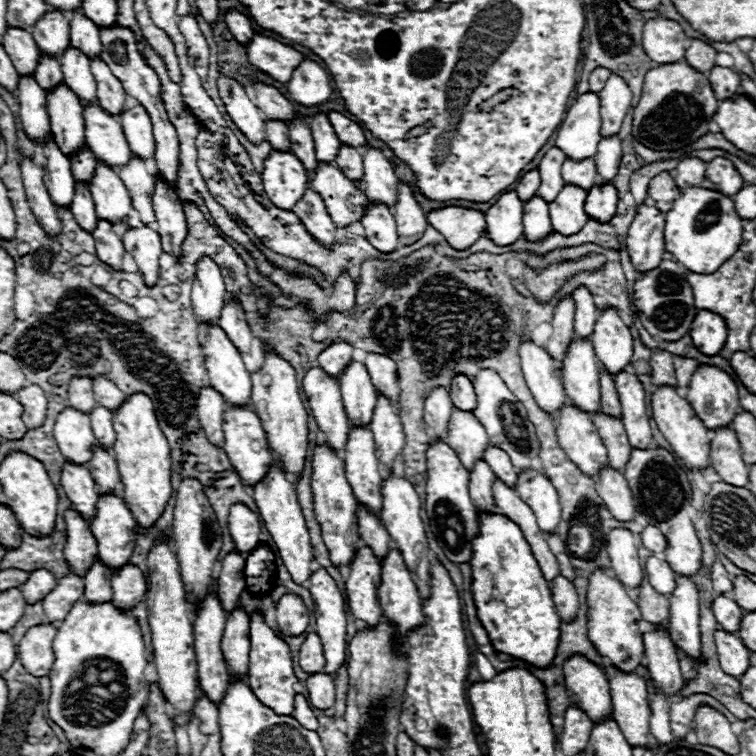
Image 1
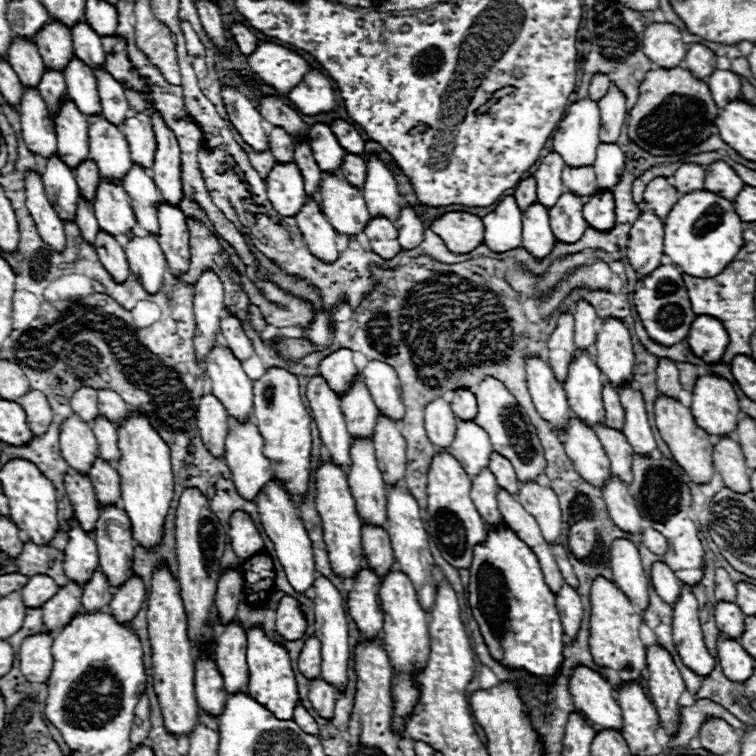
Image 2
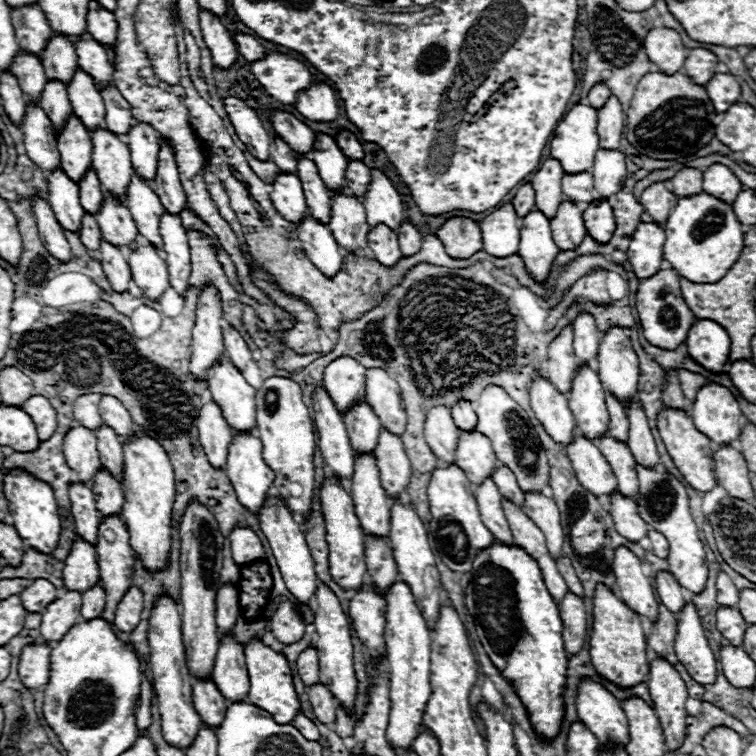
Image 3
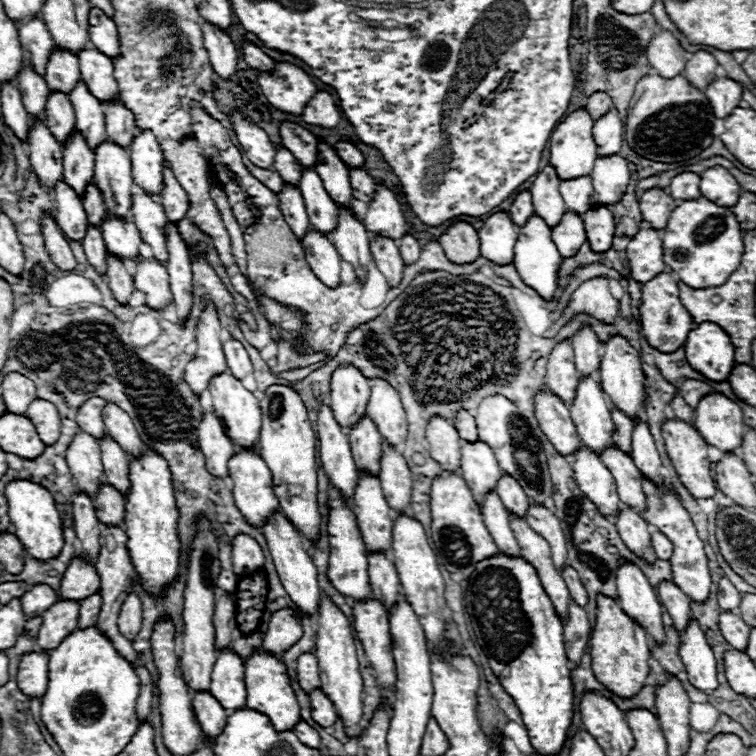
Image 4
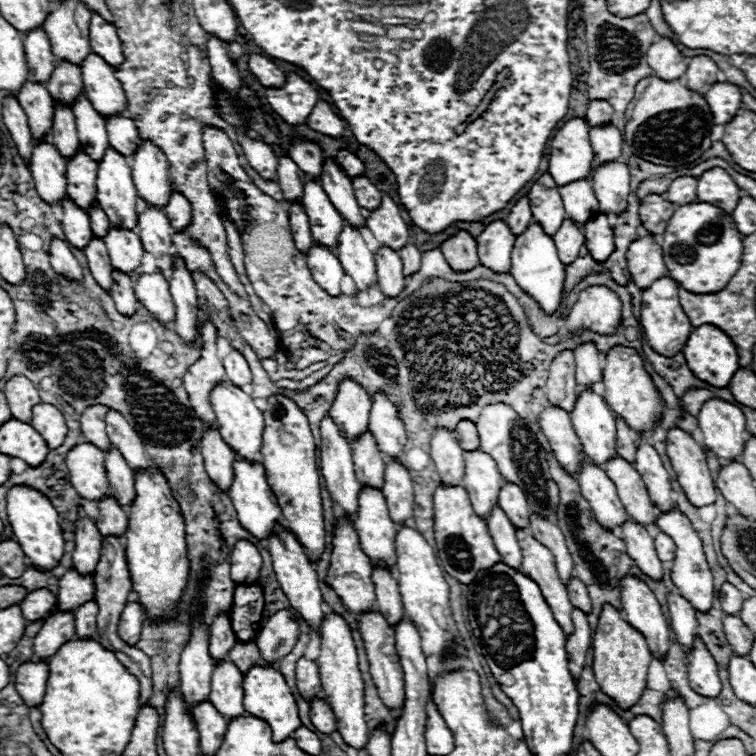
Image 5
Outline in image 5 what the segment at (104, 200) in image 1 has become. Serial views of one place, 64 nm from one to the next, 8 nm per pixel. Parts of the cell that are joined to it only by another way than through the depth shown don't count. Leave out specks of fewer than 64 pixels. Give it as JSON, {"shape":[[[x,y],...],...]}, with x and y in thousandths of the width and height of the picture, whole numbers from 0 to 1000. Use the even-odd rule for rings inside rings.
{"shape":[[[146,299],[140,315],[140,328],[146,333],[148,352],[156,357],[183,357],[185,344],[188,344],[188,320],[180,304],[167,304],[167,302],[153,302]]]}

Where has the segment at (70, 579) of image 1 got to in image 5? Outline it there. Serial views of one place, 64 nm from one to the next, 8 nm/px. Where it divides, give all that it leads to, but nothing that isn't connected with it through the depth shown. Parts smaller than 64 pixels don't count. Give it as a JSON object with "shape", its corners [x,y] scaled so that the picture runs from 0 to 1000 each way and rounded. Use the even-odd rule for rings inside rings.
{"shape":[[[71,804],[63,817],[58,817],[58,825],[45,844],[48,870],[66,870],[85,849],[98,844],[98,836],[98,810],[79,810]]]}

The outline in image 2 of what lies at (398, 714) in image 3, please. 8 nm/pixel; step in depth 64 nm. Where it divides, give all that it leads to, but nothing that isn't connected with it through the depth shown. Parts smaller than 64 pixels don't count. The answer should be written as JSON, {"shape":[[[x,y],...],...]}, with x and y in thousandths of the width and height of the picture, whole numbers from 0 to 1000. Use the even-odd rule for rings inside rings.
{"shape":[[[516,754],[503,775],[503,802],[508,804],[508,857],[519,873],[519,881],[524,884],[524,897],[519,905],[519,918],[521,918],[521,929],[524,929],[524,955],[521,955],[521,966],[532,974],[534,971],[534,947],[545,942],[550,926],[553,926],[553,913],[545,907],[542,902],[542,884],[545,878],[561,878],[569,862],[569,852],[566,852],[566,812],[558,807],[550,780],[545,775],[545,770],[534,762],[534,757],[529,754]]]}

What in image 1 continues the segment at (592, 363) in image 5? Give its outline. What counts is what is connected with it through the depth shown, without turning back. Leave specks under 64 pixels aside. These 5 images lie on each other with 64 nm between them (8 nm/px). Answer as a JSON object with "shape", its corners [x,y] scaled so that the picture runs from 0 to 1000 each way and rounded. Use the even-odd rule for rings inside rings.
{"shape":[[[767,378],[759,384],[759,402],[762,402],[762,418],[759,418],[759,439],[762,444],[778,447],[786,437],[786,429],[791,423],[791,407],[786,402],[783,389],[778,381]]]}

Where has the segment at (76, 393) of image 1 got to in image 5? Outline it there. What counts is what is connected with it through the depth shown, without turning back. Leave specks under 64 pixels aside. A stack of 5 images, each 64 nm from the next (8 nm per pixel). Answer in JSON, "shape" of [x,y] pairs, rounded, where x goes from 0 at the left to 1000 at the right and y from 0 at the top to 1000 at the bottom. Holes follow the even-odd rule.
{"shape":[[[124,534],[106,548],[106,563],[108,563],[111,579],[127,587],[132,595],[143,595],[146,590],[146,582],[140,577],[140,561],[138,561],[140,545],[143,540],[138,540],[135,534]]]}

